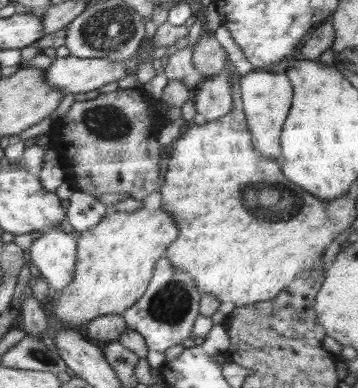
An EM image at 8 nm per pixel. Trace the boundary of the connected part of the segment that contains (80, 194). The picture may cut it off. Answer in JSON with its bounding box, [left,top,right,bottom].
[67,190,106,234]

